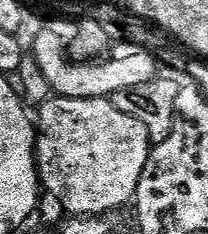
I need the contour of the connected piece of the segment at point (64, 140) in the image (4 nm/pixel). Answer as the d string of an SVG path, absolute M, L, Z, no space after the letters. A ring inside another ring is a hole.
M53 96L39 107L36 168L40 184L72 216L108 216L136 196L150 143L146 128L134 116L118 112L106 98Z

